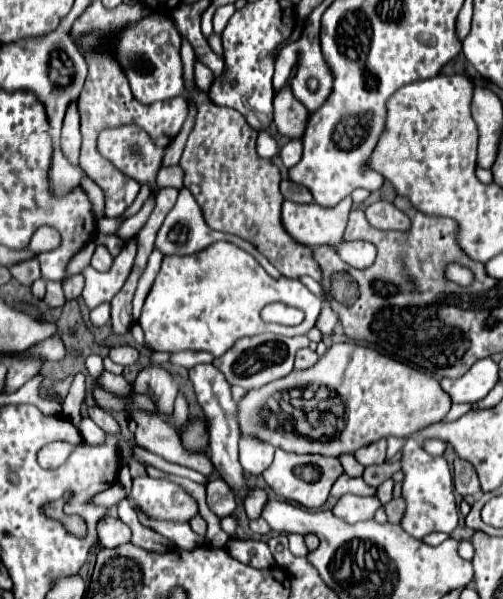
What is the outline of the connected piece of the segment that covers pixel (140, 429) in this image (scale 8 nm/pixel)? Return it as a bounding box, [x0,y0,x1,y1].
[129,409,213,475]

